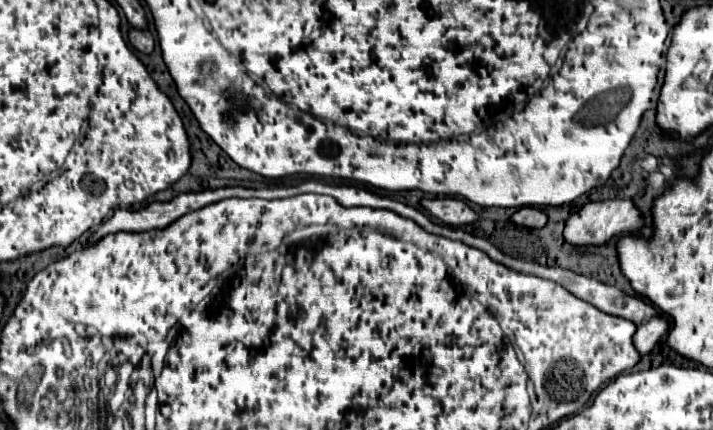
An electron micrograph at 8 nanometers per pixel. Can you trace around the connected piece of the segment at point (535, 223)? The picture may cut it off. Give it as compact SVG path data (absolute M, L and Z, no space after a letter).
M520 208L514 216L512 216L514 224L518 226L526 226L526 228L544 228L548 218L544 212L540 212L538 208Z

